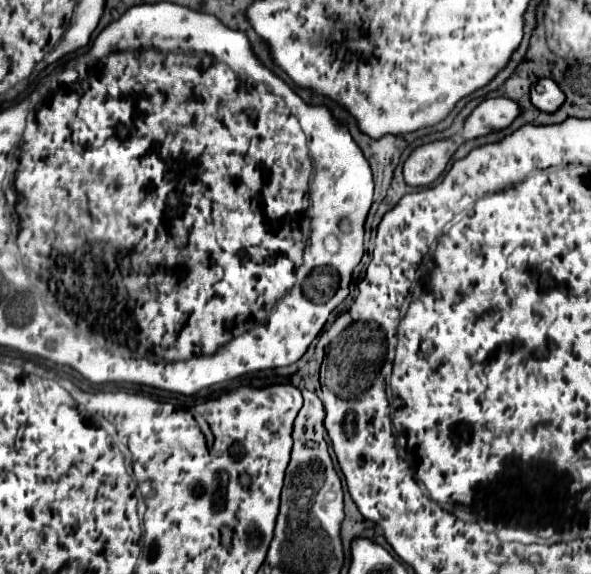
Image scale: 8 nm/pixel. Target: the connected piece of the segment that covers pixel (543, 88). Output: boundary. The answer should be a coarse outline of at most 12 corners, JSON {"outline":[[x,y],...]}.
{"outline":[[553,79],[531,85],[531,103],[553,113],[565,101]]}

